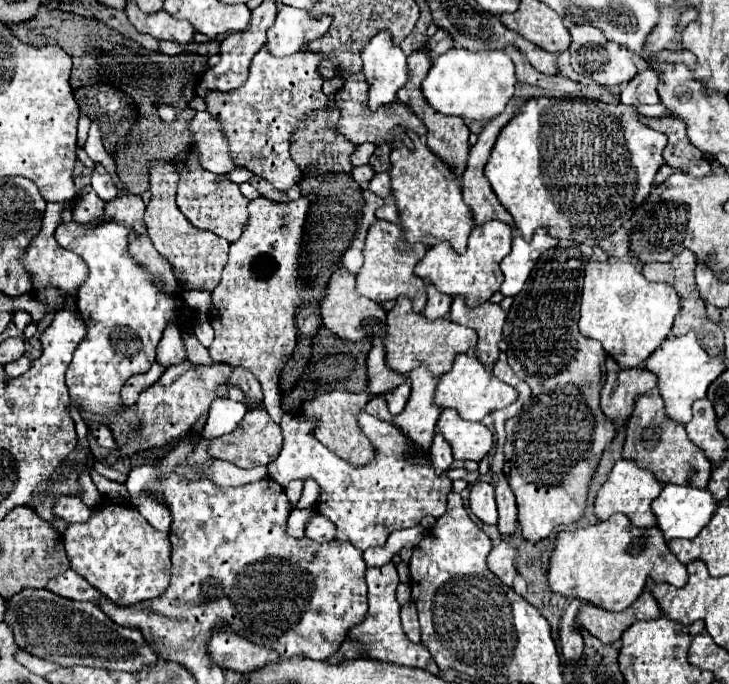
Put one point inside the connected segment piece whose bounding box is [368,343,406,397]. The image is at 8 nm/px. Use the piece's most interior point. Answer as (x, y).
(381, 380)

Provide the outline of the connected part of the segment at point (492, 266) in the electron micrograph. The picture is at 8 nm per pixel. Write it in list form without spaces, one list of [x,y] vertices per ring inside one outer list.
[[[488,221],[488,223],[484,223],[484,225],[472,229],[472,233],[470,233],[470,237],[468,237],[468,249],[466,249],[464,255],[454,253],[454,251],[448,247],[448,243],[438,243],[436,247],[428,249],[428,253],[424,255],[424,259],[414,267],[414,275],[418,275],[418,277],[424,279],[424,281],[430,281],[440,293],[450,295],[450,297],[462,295],[462,297],[466,299],[466,305],[468,305],[468,307],[478,307],[478,305],[486,303],[486,301],[500,289],[500,285],[502,285],[502,281],[504,281],[504,275],[502,275],[502,271],[500,271],[500,261],[510,253],[512,235],[514,235],[514,233],[512,233],[512,229],[510,229],[506,223],[502,223],[502,221]]]

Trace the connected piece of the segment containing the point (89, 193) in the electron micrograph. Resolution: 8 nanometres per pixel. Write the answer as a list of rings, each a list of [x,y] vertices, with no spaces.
[[[84,187],[82,189],[82,199],[76,203],[74,207],[74,221],[76,223],[94,223],[98,219],[102,219],[104,213],[104,201],[92,191],[92,187]]]

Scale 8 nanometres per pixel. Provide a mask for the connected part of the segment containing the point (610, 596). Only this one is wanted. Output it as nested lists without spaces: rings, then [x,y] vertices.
[[[616,513],[606,521],[600,521],[590,527],[578,527],[574,531],[560,531],[556,537],[556,545],[550,553],[550,567],[548,567],[548,585],[554,593],[566,599],[580,599],[592,605],[598,605],[606,611],[624,611],[636,601],[636,595],[642,593],[646,577],[652,577],[656,583],[668,583],[674,587],[684,587],[688,573],[686,567],[670,553],[662,531],[658,527],[638,529],[634,527],[626,515]]]

